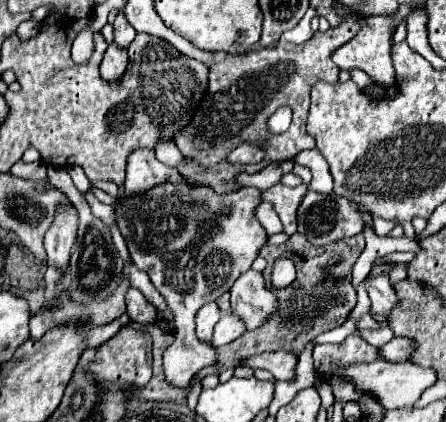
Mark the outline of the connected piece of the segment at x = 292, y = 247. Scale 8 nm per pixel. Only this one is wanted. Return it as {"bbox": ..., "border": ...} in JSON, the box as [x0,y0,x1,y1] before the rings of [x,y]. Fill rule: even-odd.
{"bbox":[194,232,364,382],"border":[[[296,232],[288,238],[286,244],[264,246],[260,250],[260,256],[268,262],[268,266],[262,272],[264,280],[266,282],[270,280],[270,266],[276,258],[282,258],[282,256],[290,258],[296,264],[296,270],[298,270],[296,280],[282,290],[274,290],[274,294],[278,298],[278,310],[272,316],[268,316],[268,320],[262,326],[258,326],[252,332],[244,332],[232,344],[224,344],[224,346],[214,348],[216,350],[216,364],[202,368],[194,376],[194,380],[200,382],[204,376],[222,374],[226,368],[240,366],[246,358],[260,354],[260,352],[288,350],[288,352],[300,356],[300,352],[306,348],[306,344],[312,342],[318,334],[340,326],[356,306],[356,290],[350,282],[352,282],[352,266],[354,266],[356,258],[360,256],[362,250],[364,250],[362,234],[356,234],[352,238],[328,244],[324,248],[314,248],[302,234]],[[336,256],[340,258],[340,262],[330,266],[328,262]]]}

